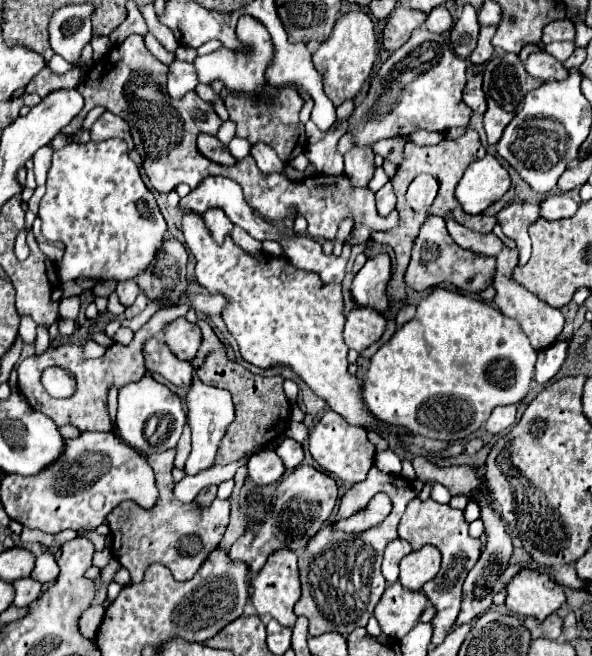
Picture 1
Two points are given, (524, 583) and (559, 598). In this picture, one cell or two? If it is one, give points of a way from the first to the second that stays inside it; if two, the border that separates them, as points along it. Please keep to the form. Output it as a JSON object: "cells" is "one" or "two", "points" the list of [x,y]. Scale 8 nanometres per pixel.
{"cells":"one","points":[[542,593]]}

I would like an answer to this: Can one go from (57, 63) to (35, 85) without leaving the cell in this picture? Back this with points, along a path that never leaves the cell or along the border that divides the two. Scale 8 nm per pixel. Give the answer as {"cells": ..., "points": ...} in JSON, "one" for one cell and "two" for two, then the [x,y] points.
{"cells":"two","points":[[47,65],[54,72],[56,72],[56,74],[66,74],[66,72],[69,72],[70,70],[73,70],[75,67],[77,67]]}

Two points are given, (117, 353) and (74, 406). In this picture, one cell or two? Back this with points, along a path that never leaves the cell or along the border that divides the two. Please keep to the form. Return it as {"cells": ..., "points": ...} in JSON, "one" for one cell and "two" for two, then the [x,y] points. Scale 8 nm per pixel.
{"cells":"one","points":[[104,382]]}

